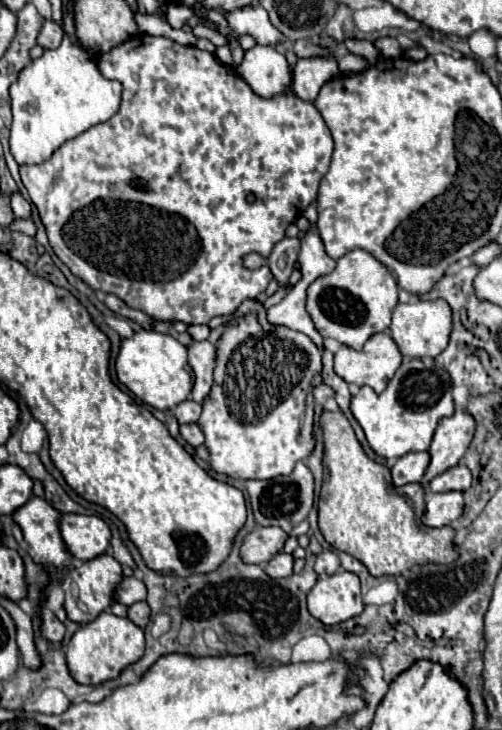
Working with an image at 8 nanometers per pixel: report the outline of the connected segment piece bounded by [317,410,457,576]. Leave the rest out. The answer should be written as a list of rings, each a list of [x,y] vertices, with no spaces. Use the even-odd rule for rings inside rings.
[[[325,410],[321,414],[321,430],[323,464],[329,478],[321,488],[317,524],[333,548],[361,560],[371,576],[397,576],[415,562],[447,564],[457,558],[451,542],[453,528],[417,526],[409,500],[393,492],[393,486],[385,480],[385,466],[365,456],[349,420],[341,412]]]

